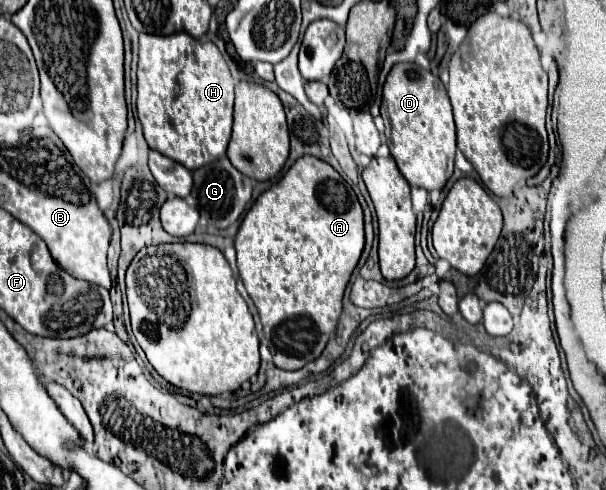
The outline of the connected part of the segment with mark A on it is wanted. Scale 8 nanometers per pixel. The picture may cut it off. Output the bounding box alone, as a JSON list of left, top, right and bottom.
[234,156,364,370]

